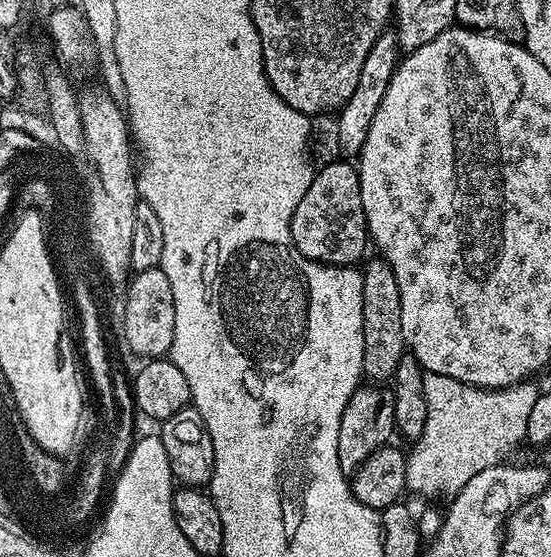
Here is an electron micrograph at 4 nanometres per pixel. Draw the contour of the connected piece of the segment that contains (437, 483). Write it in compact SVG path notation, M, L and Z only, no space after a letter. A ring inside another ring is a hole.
M428 372L423 376L423 396L427 396L427 424L423 424L423 436L412 443L413 446L407 450L406 457L406 484L410 491L414 490L417 494L422 494L425 498L445 498L452 500L471 477L478 475L485 468L497 466L503 462L503 459L519 442L526 441L525 433L527 432L527 419L531 417L531 404L535 397L534 383L526 380L518 382L515 386L505 386L501 390L481 390L478 386L472 386L459 380L451 380L451 376L439 376Z

